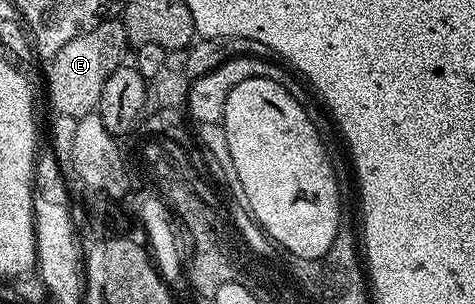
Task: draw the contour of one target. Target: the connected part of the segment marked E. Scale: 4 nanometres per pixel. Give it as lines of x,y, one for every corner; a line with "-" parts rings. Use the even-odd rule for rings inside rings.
109,17
94,29
74,37
52,59
47,60
48,67
48,103
56,115
74,117
76,120
84,115
93,114
99,108
102,89
114,73
125,62
124,54
130,51
128,34
119,18

